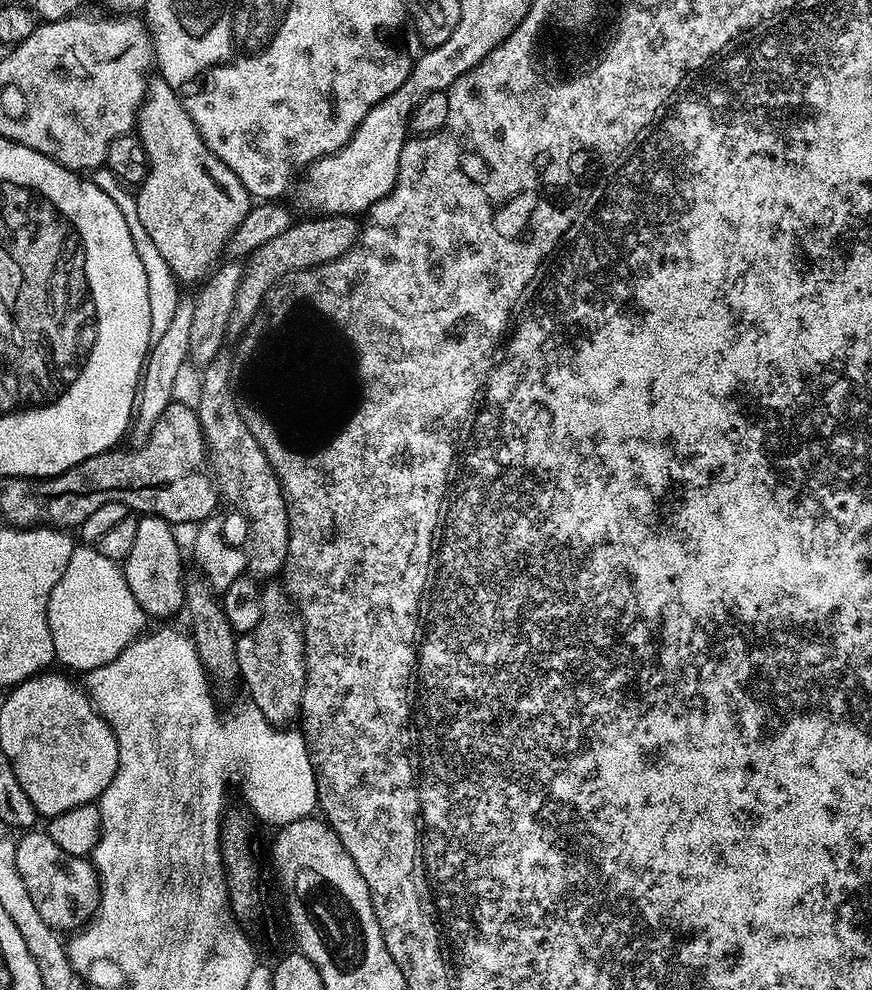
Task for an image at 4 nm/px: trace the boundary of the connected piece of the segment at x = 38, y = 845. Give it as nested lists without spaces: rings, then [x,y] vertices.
[[[28,830],[16,841],[14,858],[18,861],[18,874],[34,907],[46,923],[57,930],[79,929],[91,919],[100,901],[98,873],[85,857],[66,854],[44,830]]]

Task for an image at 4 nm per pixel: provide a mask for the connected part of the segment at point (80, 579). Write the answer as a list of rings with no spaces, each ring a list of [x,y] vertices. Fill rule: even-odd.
[[[73,547],[62,578],[50,590],[48,603],[48,625],[54,638],[56,660],[64,663],[65,669],[73,668],[68,670],[76,674],[106,666],[145,631],[144,623],[144,611],[134,594],[130,594],[130,586],[126,586],[123,567],[106,558],[106,554],[98,554],[96,548]]]

